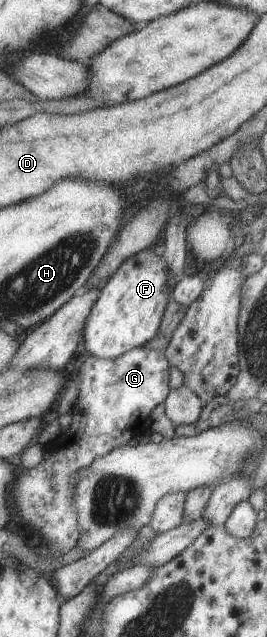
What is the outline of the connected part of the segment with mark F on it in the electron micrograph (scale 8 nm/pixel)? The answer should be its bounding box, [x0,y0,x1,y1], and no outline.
[84,246,169,358]

